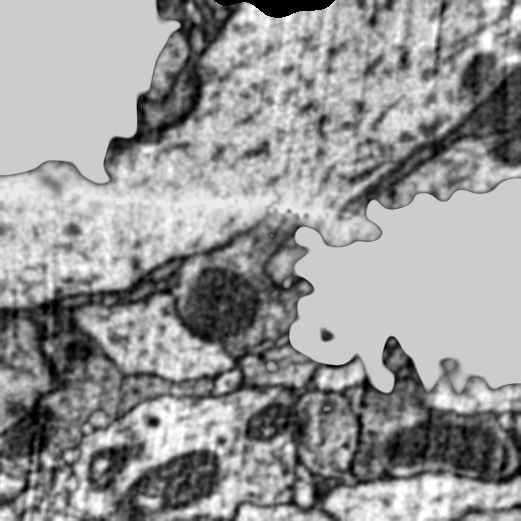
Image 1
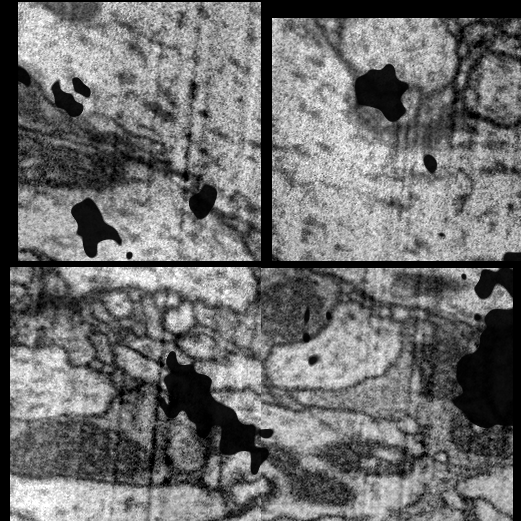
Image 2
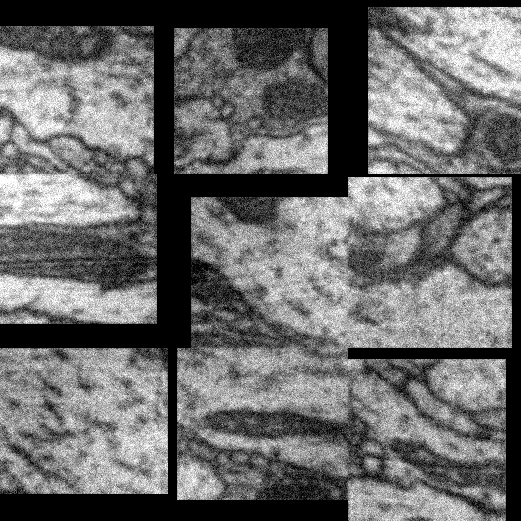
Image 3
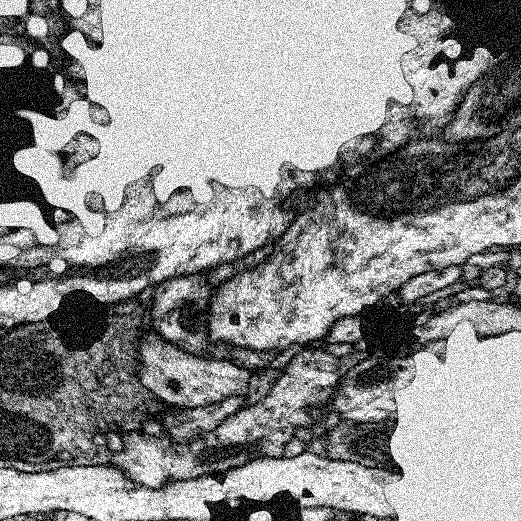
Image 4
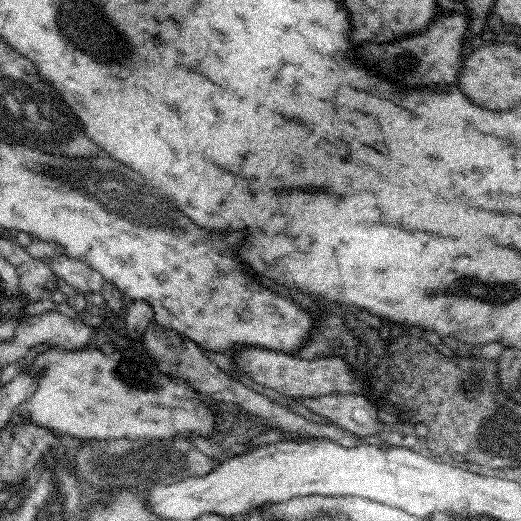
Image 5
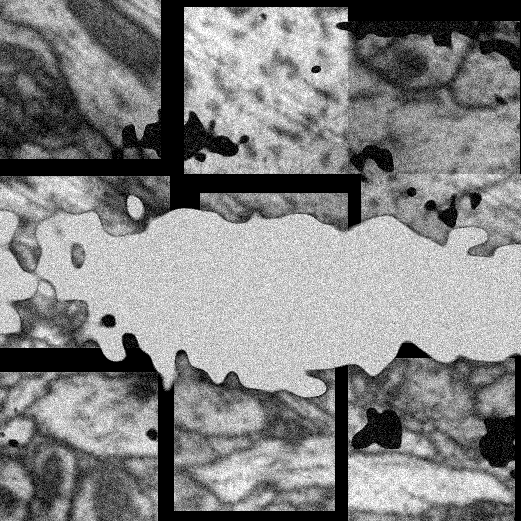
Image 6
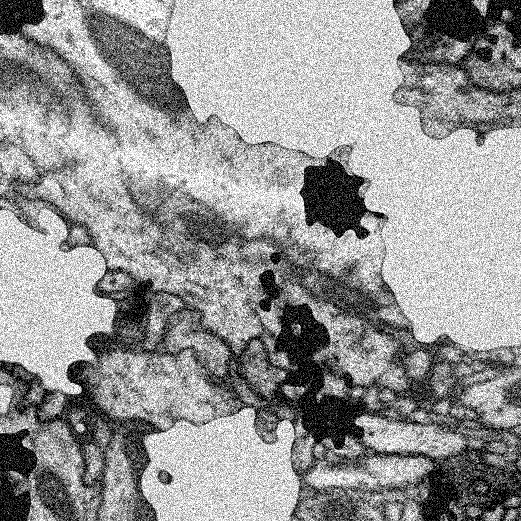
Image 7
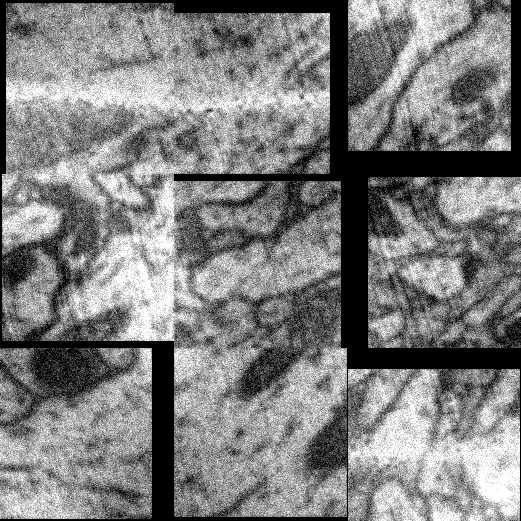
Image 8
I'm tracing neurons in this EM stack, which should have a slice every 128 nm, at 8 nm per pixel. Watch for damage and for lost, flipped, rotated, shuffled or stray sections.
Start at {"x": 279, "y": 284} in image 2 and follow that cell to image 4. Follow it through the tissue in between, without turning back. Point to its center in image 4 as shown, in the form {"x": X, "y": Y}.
{"x": 180, "y": 312}

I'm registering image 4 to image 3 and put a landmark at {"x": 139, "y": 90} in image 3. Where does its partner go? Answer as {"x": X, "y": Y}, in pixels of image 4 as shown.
{"x": 346, "y": 241}

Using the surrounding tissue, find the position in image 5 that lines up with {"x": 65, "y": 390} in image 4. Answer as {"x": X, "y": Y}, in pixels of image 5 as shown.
{"x": 437, "y": 397}

